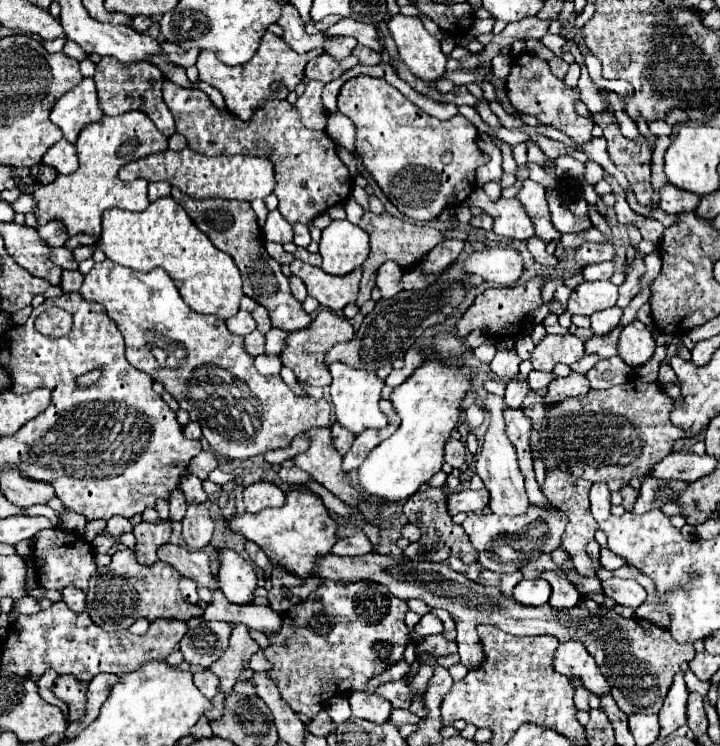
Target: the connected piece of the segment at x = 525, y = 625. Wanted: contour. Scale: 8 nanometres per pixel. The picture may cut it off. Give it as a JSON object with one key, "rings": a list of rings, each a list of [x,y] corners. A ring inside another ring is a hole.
{"rings":[[[370,552],[366,556],[342,558],[330,554],[328,558],[318,558],[316,570],[320,578],[330,578],[336,582],[378,582],[384,584],[396,598],[424,600],[432,608],[444,608],[460,622],[456,624],[458,632],[458,654],[462,664],[470,670],[484,660],[484,651],[477,641],[478,624],[494,624],[504,632],[514,636],[544,636],[552,634],[560,642],[566,640],[584,640],[588,652],[596,660],[596,666],[604,674],[604,678],[612,686],[612,698],[616,700],[622,712],[630,714],[658,714],[662,702],[672,686],[674,674],[680,670],[682,662],[690,662],[694,658],[692,644],[680,644],[672,638],[672,634],[642,618],[626,620],[618,614],[610,614],[614,610],[596,608],[586,610],[574,606],[570,610],[554,610],[548,602],[542,606],[524,606],[516,602],[512,596],[504,596],[498,588],[482,586],[470,582],[464,574],[448,568],[448,562],[414,562],[414,560],[396,560],[392,556],[382,556],[378,552]]]}

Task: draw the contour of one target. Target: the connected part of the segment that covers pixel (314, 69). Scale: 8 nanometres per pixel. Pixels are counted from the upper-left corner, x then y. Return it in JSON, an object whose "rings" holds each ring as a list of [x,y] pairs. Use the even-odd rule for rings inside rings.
{"rings":[[[322,54],[322,56],[308,62],[308,66],[304,70],[304,76],[308,80],[320,80],[320,82],[328,84],[328,82],[340,78],[346,70],[354,68],[356,64],[358,64],[356,56],[348,56],[348,58],[338,62],[338,60],[332,60],[328,54]]]}

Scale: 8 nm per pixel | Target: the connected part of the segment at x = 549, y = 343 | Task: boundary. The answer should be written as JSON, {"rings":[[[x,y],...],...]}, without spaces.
{"rings":[[[548,334],[532,352],[530,362],[540,372],[552,372],[556,364],[574,364],[584,356],[584,344],[572,334]]]}

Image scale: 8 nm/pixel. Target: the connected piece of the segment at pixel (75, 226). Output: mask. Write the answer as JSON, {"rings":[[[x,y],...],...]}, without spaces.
{"rings":[[[130,112],[124,116],[104,116],[100,122],[94,122],[82,130],[76,140],[80,166],[68,176],[56,176],[48,186],[34,184],[32,196],[36,208],[32,210],[38,218],[38,224],[46,224],[54,218],[62,220],[68,228],[68,234],[92,234],[100,236],[100,216],[108,208],[126,208],[130,212],[142,212],[148,208],[148,181],[137,182],[118,180],[118,170],[138,158],[162,152],[168,148],[168,140],[158,132],[154,122],[146,114]]]}

